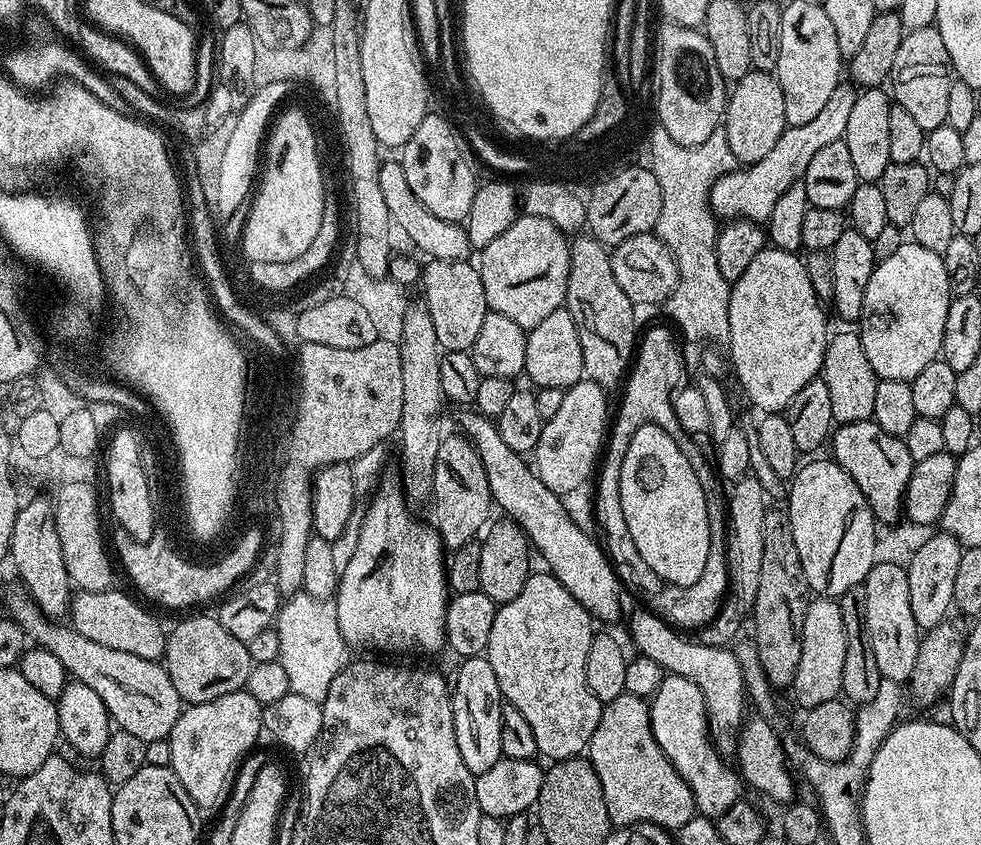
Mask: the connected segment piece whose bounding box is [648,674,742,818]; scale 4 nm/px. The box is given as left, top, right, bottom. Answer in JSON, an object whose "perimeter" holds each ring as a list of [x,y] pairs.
{"perimeter":[[[665,675],[662,686],[658,686],[650,698],[648,721],[654,742],[658,742],[662,754],[670,758],[674,770],[678,770],[686,786],[690,786],[699,815],[718,818],[726,814],[730,806],[741,803],[742,778],[737,769],[712,745],[712,736],[708,733],[706,702],[702,698],[702,690],[698,690],[690,678]]]}

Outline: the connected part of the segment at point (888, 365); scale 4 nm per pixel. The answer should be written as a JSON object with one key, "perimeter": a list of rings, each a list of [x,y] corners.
{"perimeter":[[[906,242],[898,246],[890,258],[879,261],[866,282],[866,298],[862,302],[862,314],[858,321],[858,331],[862,350],[866,350],[866,359],[874,366],[877,377],[882,380],[907,380],[911,382],[922,369],[941,355],[946,330],[946,314],[950,310],[954,297],[950,282],[946,278],[946,266],[941,253],[926,250],[915,242]]]}

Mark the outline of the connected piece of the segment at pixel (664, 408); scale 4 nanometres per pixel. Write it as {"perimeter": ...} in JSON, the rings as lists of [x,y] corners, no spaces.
{"perimeter":[[[654,326],[645,336],[643,333],[637,345],[633,364],[625,379],[624,396],[617,416],[615,413],[598,475],[594,480],[594,485],[596,484],[596,524],[600,532],[606,528],[624,528],[626,518],[622,514],[620,479],[622,478],[623,459],[626,458],[627,447],[630,446],[635,431],[646,424],[660,426],[661,424],[676,424],[678,420],[673,410],[672,392],[683,381],[684,364],[676,342],[677,337],[673,329],[668,328]]]}

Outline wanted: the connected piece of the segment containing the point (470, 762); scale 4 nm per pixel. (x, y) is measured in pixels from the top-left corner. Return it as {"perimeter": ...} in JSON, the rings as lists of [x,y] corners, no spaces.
{"perimeter":[[[469,656],[463,661],[464,664],[456,672],[456,684],[451,685],[452,713],[454,714],[454,734],[458,738],[458,750],[462,753],[462,762],[474,774],[479,774],[490,770],[494,762],[498,762],[502,757],[500,754],[500,743],[502,742],[502,710],[504,704],[500,695],[498,678],[494,678],[494,666],[483,656]]]}

